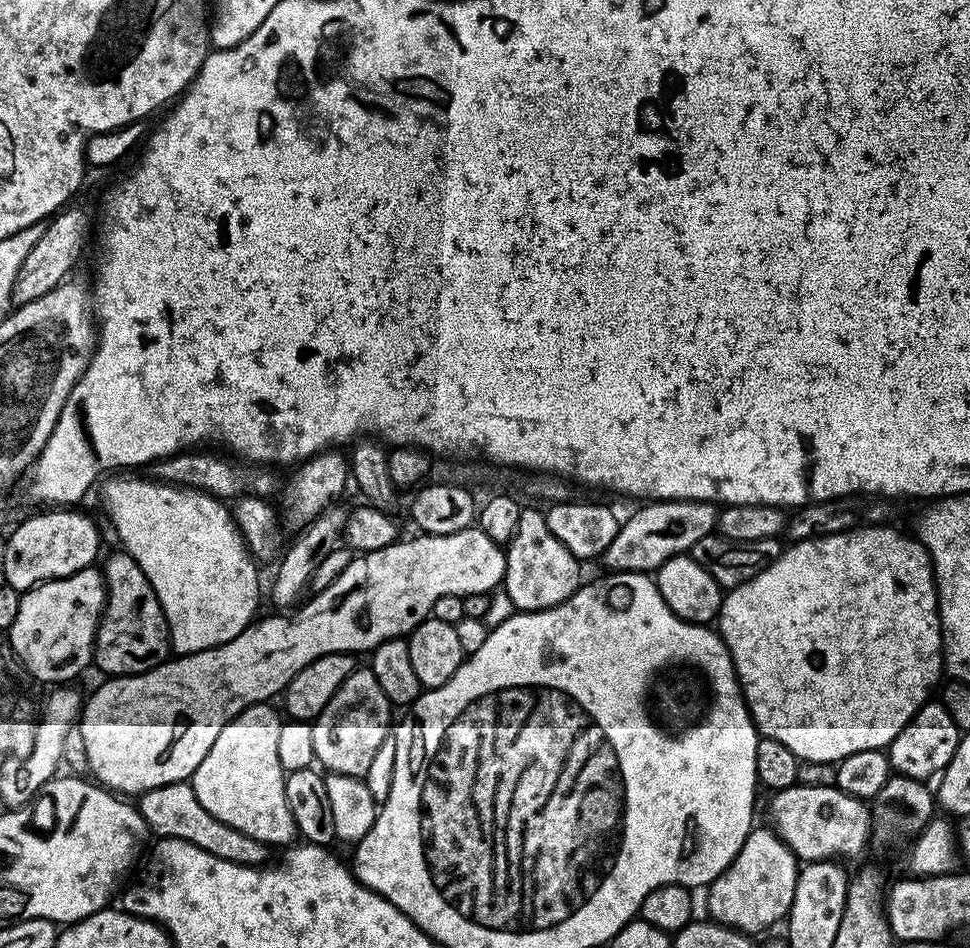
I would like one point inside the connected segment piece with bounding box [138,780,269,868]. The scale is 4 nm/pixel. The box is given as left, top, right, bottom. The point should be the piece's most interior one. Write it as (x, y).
(173, 811)

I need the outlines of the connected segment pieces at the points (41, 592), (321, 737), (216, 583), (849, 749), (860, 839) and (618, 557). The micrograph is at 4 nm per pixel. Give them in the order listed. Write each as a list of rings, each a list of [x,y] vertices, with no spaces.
[[[93,566],[84,568],[80,572],[75,572],[72,576],[66,578],[58,578],[57,580],[48,580],[45,584],[38,584],[31,588],[29,592],[23,593],[20,598],[20,605],[18,606],[18,618],[14,618],[14,622],[6,630],[6,640],[12,647],[12,652],[17,660],[23,664],[24,668],[30,673],[36,682],[45,680],[48,686],[60,686],[65,682],[72,682],[72,679],[83,670],[87,664],[91,665],[94,660],[94,649],[96,646],[96,628],[100,625],[100,615],[104,612],[104,602],[106,599],[106,589],[104,587],[104,578],[99,567]]]
[[[357,667],[350,678],[346,678],[344,685],[328,699],[327,706],[312,724],[315,763],[328,772],[363,778],[366,770],[370,770],[374,754],[378,754],[378,746],[382,746],[382,738],[390,734],[388,711],[388,699],[386,694],[382,694],[382,686],[378,686],[378,678],[374,678],[371,667]]]
[[[116,474],[108,478],[113,480],[105,479],[99,485],[100,496],[108,511],[105,512],[107,519],[117,530],[119,543],[134,558],[134,562],[142,566],[142,574],[146,574],[150,586],[154,586],[154,594],[168,623],[171,651],[185,656],[238,638],[238,634],[242,634],[242,630],[253,623],[257,615],[260,576],[256,573],[257,561],[240,535],[229,505],[208,492],[182,488],[179,484],[162,484],[159,480],[136,475],[140,474]]]
[[[865,526],[833,536],[818,536],[814,540],[789,543],[778,559],[767,564],[757,576],[742,582],[742,586],[724,592],[718,631],[734,662],[740,693],[748,704],[748,712],[756,723],[757,733],[763,738],[774,738],[774,742],[782,742],[782,746],[786,746],[786,750],[790,750],[800,760],[836,764],[850,754],[858,754],[858,750],[887,749],[888,744],[894,742],[898,734],[902,734],[902,726],[910,723],[917,710],[929,703],[931,696],[928,695],[932,687],[934,692],[941,683],[944,639],[940,633],[940,607],[936,597],[936,575],[932,569],[932,559],[919,539],[912,537],[911,540],[895,532],[892,526]]]
[[[797,783],[792,788],[787,788],[786,790],[775,793],[771,799],[772,801],[768,804],[768,816],[772,819],[772,821],[770,821],[770,827],[776,835],[782,838],[782,842],[786,842],[786,846],[793,852],[793,854],[795,854],[797,861],[811,862],[814,860],[836,860],[837,858],[844,858],[840,856],[860,856],[864,852],[864,847],[868,844],[868,835],[873,835],[874,825],[869,805],[863,800],[859,800],[850,794],[846,794],[841,788],[835,786],[806,786],[805,784]]]
[[[662,500],[645,503],[629,520],[621,523],[614,542],[604,551],[602,563],[612,572],[655,573],[670,558],[691,553],[694,542],[713,535],[717,524],[718,508],[712,502]]]

